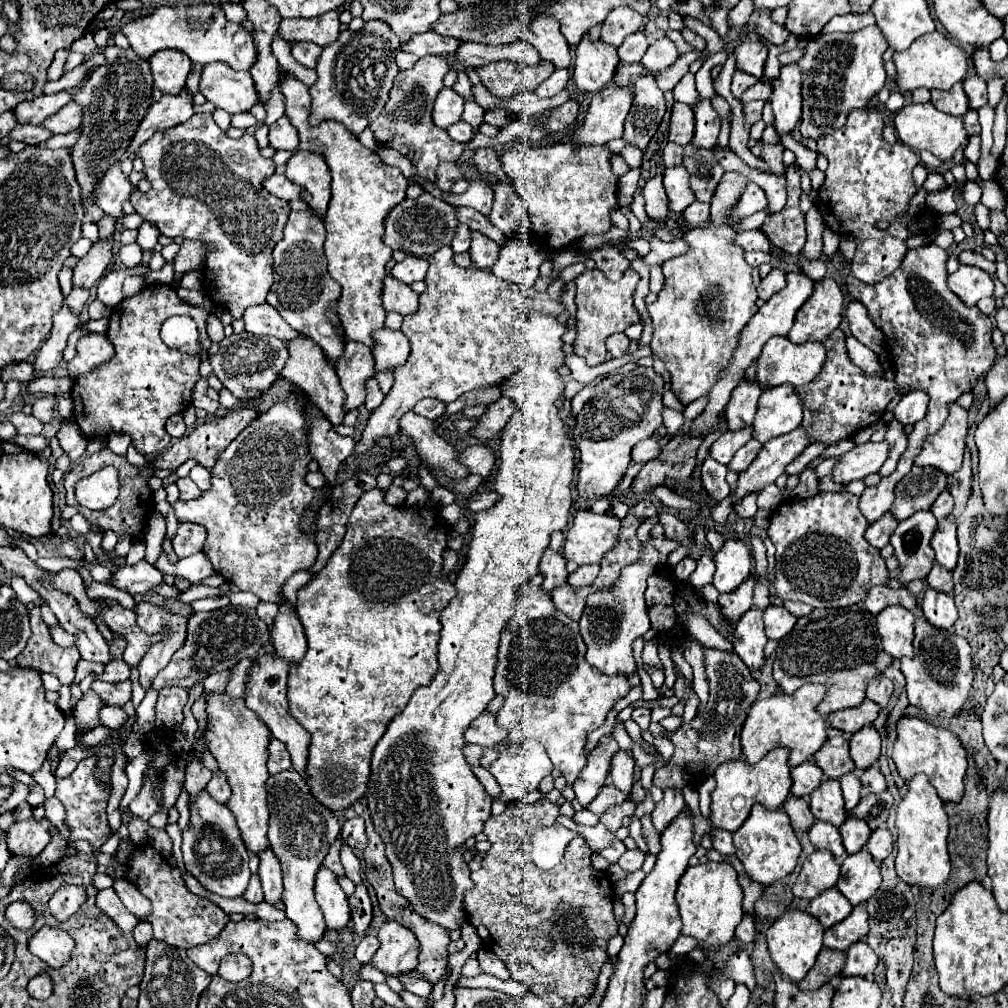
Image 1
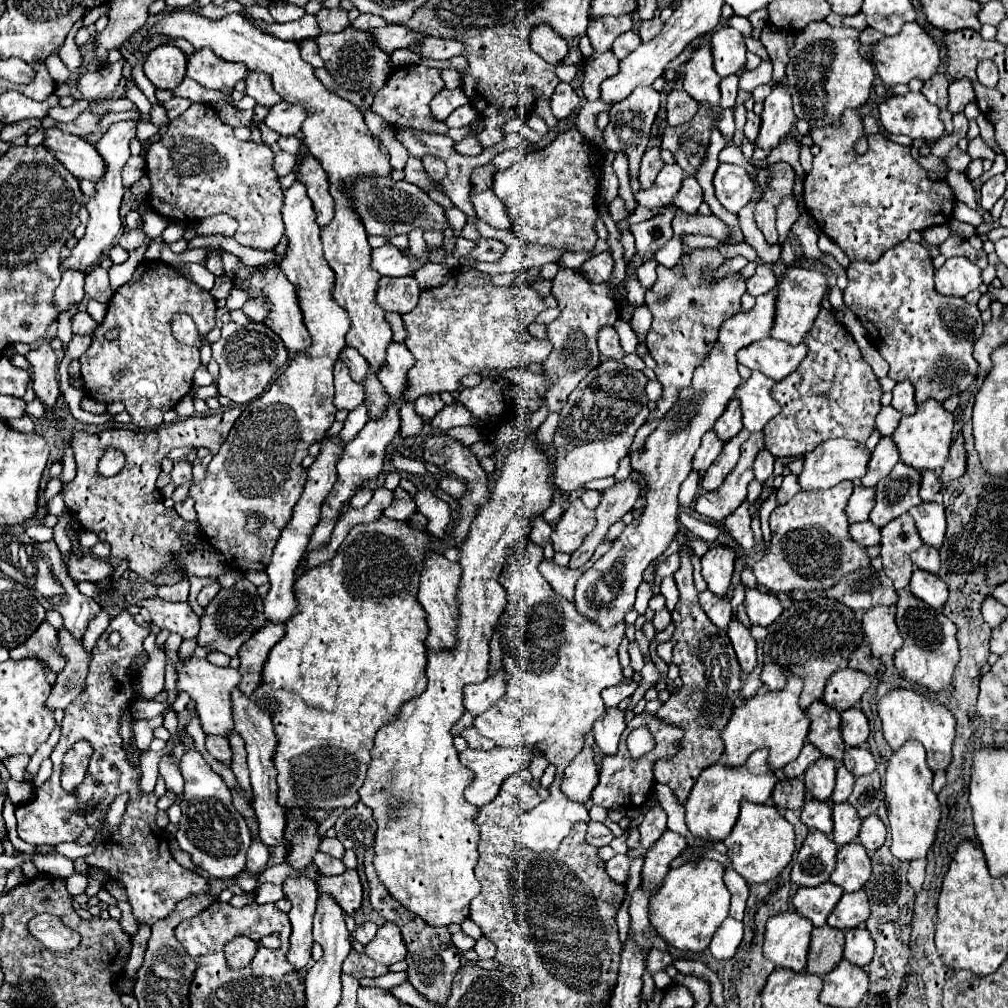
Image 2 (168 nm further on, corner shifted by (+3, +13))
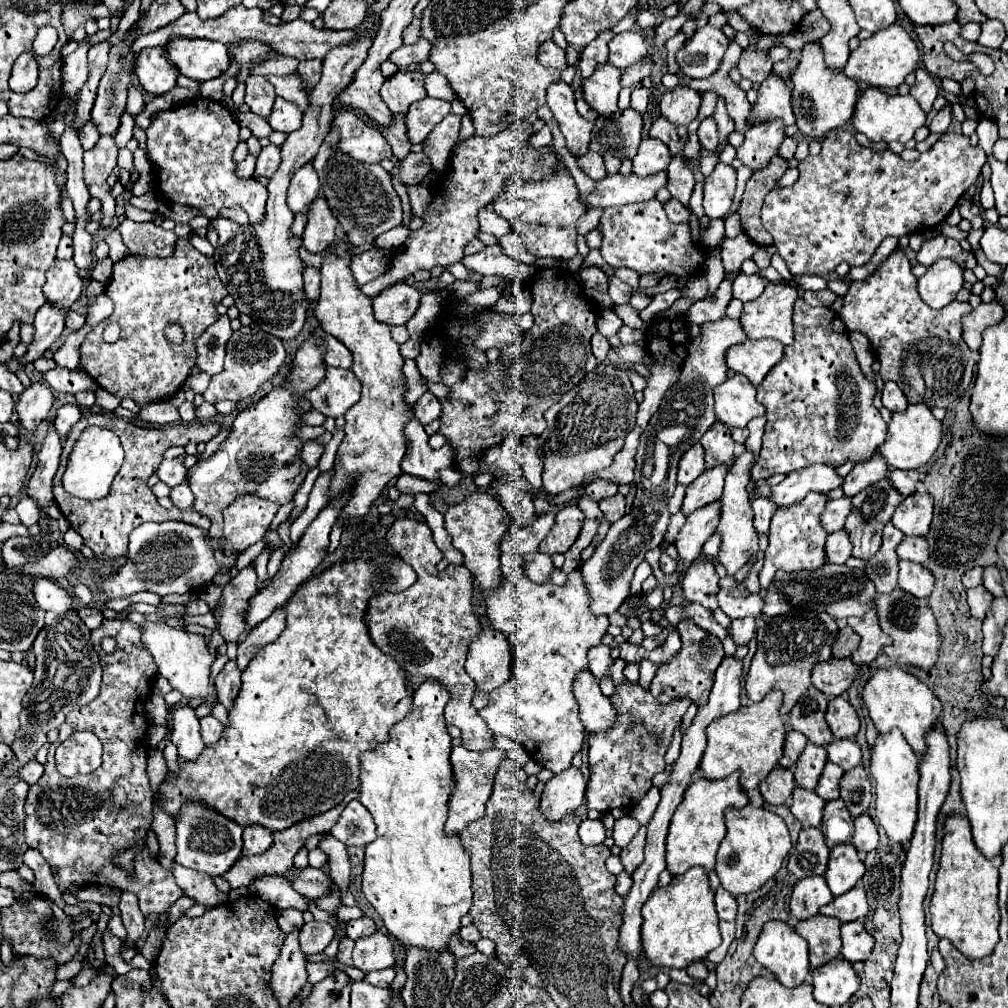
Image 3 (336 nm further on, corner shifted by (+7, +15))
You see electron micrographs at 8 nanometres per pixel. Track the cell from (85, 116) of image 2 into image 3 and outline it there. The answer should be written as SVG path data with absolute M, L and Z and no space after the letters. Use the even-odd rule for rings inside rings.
M92 119L86 121L86 125L80 129L78 135L80 135L80 143L82 143L84 149L90 149L90 147L100 139L100 133L96 131L96 125L94 125Z

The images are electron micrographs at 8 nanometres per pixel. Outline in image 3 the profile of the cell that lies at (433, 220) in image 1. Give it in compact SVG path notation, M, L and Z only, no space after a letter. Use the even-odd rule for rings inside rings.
M330 131L312 165L320 177L322 193L328 199L328 205L342 225L348 241L352 245L372 243L380 233L386 233L400 225L402 201L390 183L388 171L384 171L382 167L364 167L364 163L352 159L350 155L336 153L334 149L330 149L336 141L338 133Z

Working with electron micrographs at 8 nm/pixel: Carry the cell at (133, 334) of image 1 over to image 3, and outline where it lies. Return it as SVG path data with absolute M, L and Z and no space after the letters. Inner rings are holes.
M178 239L176 251L164 259L128 255L114 263L106 295L114 301L114 313L86 335L82 343L82 369L102 389L116 397L134 399L140 409L170 399L180 391L196 363L196 339L220 317L214 303L228 295L214 269L214 259L194 249L188 239ZM110 321L118 321L122 327L116 343L102 339L102 331ZM168 323L182 327L184 341L180 345L164 335Z

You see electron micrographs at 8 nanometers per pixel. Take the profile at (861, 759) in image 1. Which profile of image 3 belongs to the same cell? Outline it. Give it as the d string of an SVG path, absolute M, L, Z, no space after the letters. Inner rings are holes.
M836 697L828 703L826 721L828 721L834 737L838 737L838 739L854 739L860 729L860 719L858 719L854 707L842 697Z

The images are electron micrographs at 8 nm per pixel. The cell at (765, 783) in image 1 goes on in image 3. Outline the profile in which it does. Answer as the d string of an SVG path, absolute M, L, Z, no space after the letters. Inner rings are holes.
M734 771L726 779L706 781L702 775L694 777L692 785L688 785L682 803L676 807L674 817L670 821L670 831L666 837L666 863L672 875L682 875L694 865L714 869L716 851L720 841L726 837L724 811L728 807L744 807L750 803L748 793L740 787L740 771Z

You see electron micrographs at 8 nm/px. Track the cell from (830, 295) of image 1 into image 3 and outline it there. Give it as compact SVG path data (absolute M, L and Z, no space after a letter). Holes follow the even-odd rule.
M768 283L756 301L744 305L740 323L748 339L772 337L784 345L790 345L794 341L792 309L796 299L798 287L794 283Z

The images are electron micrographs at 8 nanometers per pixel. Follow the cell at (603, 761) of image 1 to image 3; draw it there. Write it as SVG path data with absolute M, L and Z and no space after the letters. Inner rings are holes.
M570 767L558 775L554 775L542 793L540 811L550 821L560 821L566 813L578 809L584 801L586 793L586 777L582 769Z

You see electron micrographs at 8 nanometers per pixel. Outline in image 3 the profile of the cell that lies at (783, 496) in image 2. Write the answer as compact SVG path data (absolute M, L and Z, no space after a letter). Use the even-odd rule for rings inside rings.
M758 497L752 501L752 509L754 509L754 527L758 533L768 533L768 525L770 519L774 515L774 511L778 509L774 501L770 501L770 497Z

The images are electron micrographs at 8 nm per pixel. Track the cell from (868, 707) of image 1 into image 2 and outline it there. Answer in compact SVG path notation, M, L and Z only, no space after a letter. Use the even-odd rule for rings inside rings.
M842 669L828 677L822 701L836 711L846 711L848 707L854 707L860 701L862 693L868 687L870 687L868 675L854 669Z

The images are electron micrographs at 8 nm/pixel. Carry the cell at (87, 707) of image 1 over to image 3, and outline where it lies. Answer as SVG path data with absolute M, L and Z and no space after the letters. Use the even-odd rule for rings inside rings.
M104 619L104 623L102 623L102 627L98 627L98 629L94 629L94 631L92 631L92 645L94 645L94 649L96 649L96 653L98 653L98 657L100 657L100 665L102 665L102 671L104 671L104 675L102 675L102 685L100 685L100 693L98 693L98 697L96 697L96 699L94 699L94 701L92 701L92 703L88 703L88 705L84 705L84 707L76 707L76 709L74 709L74 711L70 711L70 713L68 713L68 715L66 715L66 721L64 721L64 723L62 723L62 725L60 725L60 737L58 737L58 741L56 741L56 743L52 743L52 745L50 745L50 747L48 747L48 763L46 763L46 765L44 765L44 775L42 775L42 777L40 777L40 779L38 779L38 783L36 783L36 785L32 785L32 787L30 787L30 791L28 791L28 797L26 797L26 821L24 821L24 837L26 837L26 843L28 843L28 847L32 847L32 849L38 849L38 851L40 851L40 853L42 853L42 855L44 855L44 859L46 859L46 861L48 861L48 863L50 863L50 865L52 865L52 867L54 867L54 869L56 869L56 871L58 871L58 873L56 873L56 875L54 875L54 879L56 879L56 885L58 885L58 887L60 887L60 891L64 891L64 889L68 889L68 885L70 885L70 883L76 883L76 885L110 885L110 887L116 887L116 889L120 889L120 891L130 891L130 893L134 893L134 895L136 895L136 897L138 897L138 907L140 907L140 911L142 911L142 915L144 915L144 919L146 919L146 921L150 921L150 919L152 919L152 917L160 917L160 915L164 915L164 913L166 913L166 911L168 911L168 907L170 907L170 905L172 905L172 903L174 903L174 901L176 901L176 899L178 899L178 897L180 897L180 895L184 895L184 891L182 891L182 887L178 887L178 885L176 885L176 881L174 881L174 875L172 875L172 871L170 871L170 869L166 869L166 867L162 867L162 865L160 865L160 861L158 861L158 859L154 859L154 857L152 857L152 855L150 855L150 849L148 849L148 845L144 845L144 835L146 835L146 831L148 831L148 829L150 829L150 825L152 825L152 791L150 791L150 785L148 785L148 775L146 775L146 759L148 759L148 753L146 753L146 751L148 751L148 743L146 743L146 737L144 737L144 735L146 735L146 731L148 731L148 725L150 725L150 723L148 723L148 719L146 719L146 713L144 713L144 703L146 703L146 699L148 699L148 697L150 697L150 693L152 693L152 683L154 683L154 677L156 677L156 673L158 673L158 669L156 669L156 663L154 663L154 661L152 661L152 655L150 655L150 653L148 653L148 649L144 649L144 643L142 643L142 641L140 641L140 625L138 625L138 623L132 623L132 621L128 621L128 619L126 619L126 621L116 621L116 619ZM106 635L110 635L110 637L114 637L114 639L116 639L116 643L118 643L118 647L116 647L116 651L114 651L114 653L110 653L110 655L108 655L108 653L104 653L104 651L102 651L102 649L100 649L100 639L102 639L102 637L106 637ZM78 729L82 729L82 731L92 731L92 733L94 733L94 735L98 735L98 739L100 739L100 741L102 741L102 745L104 745L104 755L102 755L102 765L100 765L100 767L98 767L98 769L96 769L96 771L92 771L92 773L88 773L88 775L84 775L84 777L72 777L72 779L68 779L68 777L62 777L62 775L60 775L60 773L58 773L58 771L56 771L56 765L54 765L54 749L56 749L56 747L58 747L58 743L62 743L62 741L66 741L66 739L68 739L68 737L70 737L70 735L72 735L72 733L74 733L74 731L78 731ZM140 843L142 843L142 845L144 845L144 847L142 847L142 851L140 851L140 853L138 853L138 855L136 855L136 857L134 857L134 867L132 867L132 871L128 871L128 869L122 869L122 867L118 867L118 863L116 863L116 855L120 855L120 853L122 853L122 851L126 851L126 849L132 849L132 847L136 847L136 845L140 845Z

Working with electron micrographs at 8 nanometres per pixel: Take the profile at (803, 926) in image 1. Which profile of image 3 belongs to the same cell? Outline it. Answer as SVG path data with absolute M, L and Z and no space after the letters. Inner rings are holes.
M768 921L754 947L754 957L772 971L782 985L804 983L808 965L808 945L786 921Z

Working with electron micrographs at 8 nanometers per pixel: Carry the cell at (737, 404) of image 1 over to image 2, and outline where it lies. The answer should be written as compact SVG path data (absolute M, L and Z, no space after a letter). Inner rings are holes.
M732 399L726 407L726 411L722 413L722 417L714 423L712 431L718 435L720 441L728 443L730 439L734 439L740 431L742 431L742 419L740 419L740 405L736 403L736 399Z

